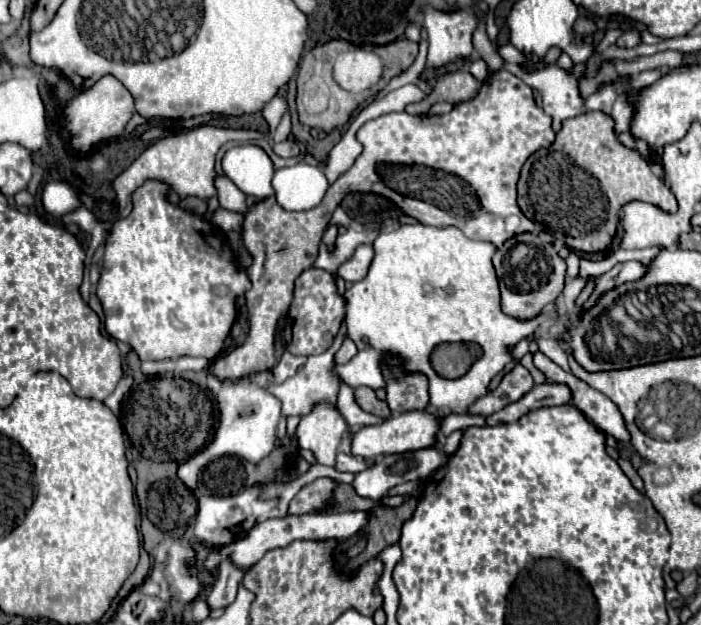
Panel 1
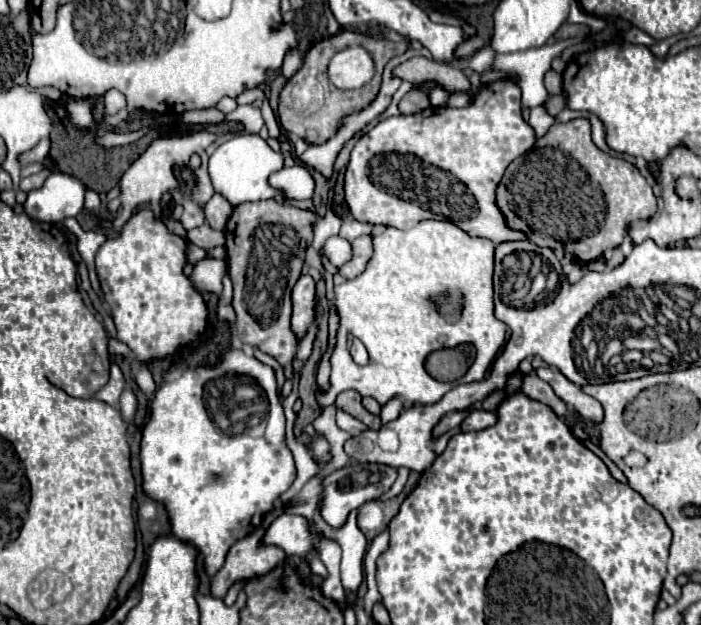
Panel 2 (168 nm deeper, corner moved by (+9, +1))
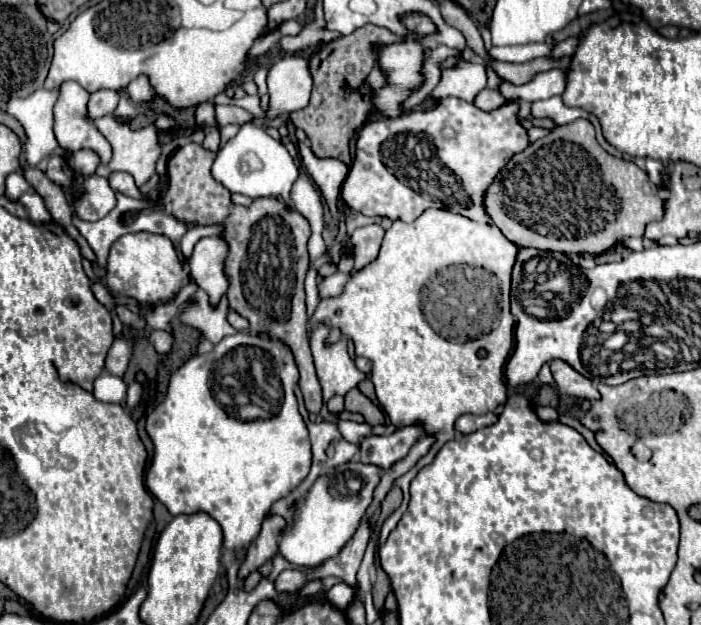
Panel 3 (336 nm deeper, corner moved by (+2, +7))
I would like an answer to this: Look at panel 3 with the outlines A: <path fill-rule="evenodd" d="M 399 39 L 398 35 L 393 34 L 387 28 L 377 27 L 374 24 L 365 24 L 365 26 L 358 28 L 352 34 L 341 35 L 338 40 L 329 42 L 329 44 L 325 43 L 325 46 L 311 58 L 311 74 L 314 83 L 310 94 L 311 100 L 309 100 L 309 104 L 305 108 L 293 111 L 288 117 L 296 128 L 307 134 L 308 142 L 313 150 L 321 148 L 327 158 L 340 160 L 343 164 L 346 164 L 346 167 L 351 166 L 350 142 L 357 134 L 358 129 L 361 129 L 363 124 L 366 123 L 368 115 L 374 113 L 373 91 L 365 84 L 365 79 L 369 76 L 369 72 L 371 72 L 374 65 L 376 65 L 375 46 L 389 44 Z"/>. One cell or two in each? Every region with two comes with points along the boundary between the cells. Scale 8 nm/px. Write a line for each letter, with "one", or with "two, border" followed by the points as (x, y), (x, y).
A: one

